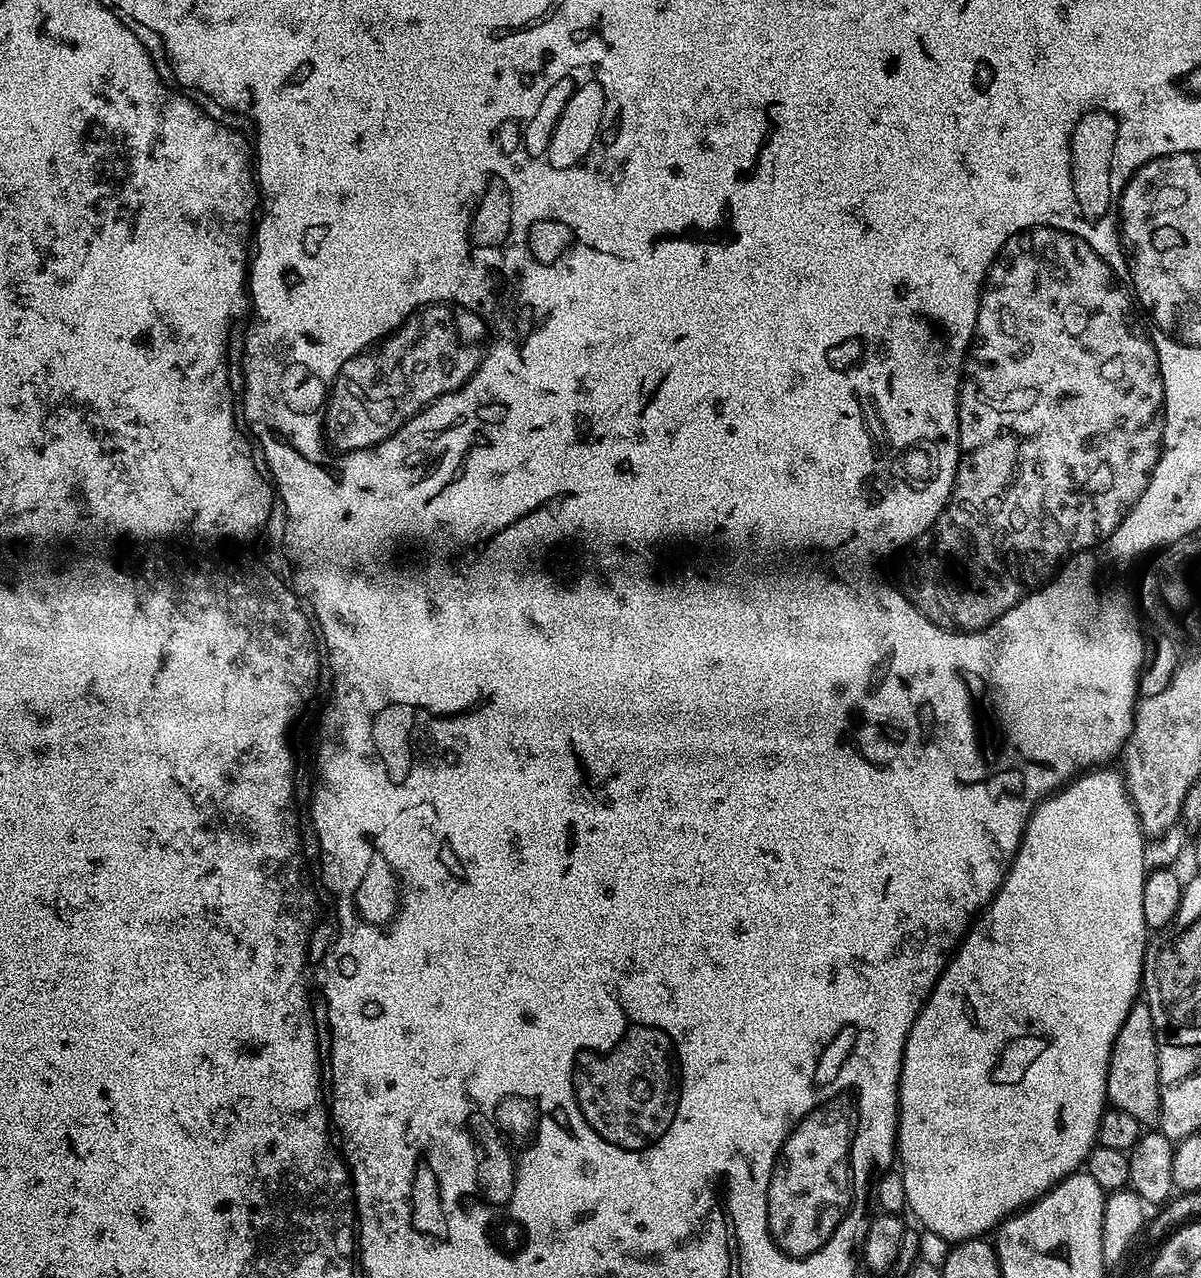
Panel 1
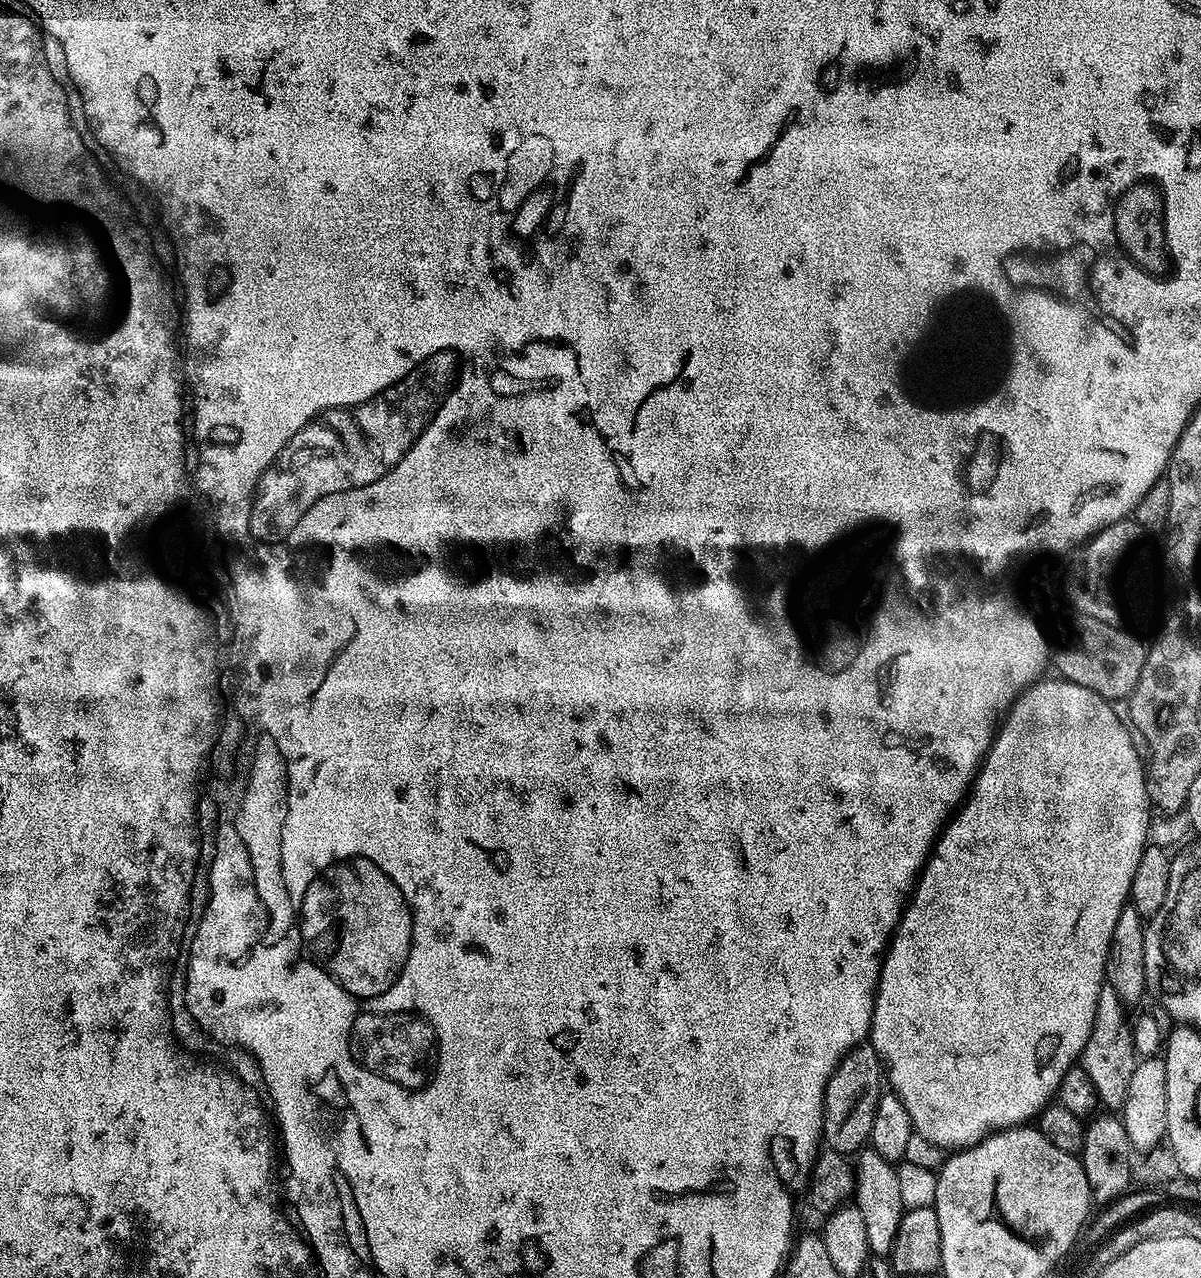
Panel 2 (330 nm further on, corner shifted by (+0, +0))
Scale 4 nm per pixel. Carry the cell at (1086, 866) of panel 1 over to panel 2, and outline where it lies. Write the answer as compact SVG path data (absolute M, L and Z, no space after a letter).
M1055 678L1056 680L1041 679L1032 684L1030 688L1022 691L1016 701L1008 708L1002 723L992 741L991 748L988 749L987 756L984 757L977 773L975 781L963 801L962 807L949 819L944 825L915 885L914 891L910 896L910 903L903 909L899 924L896 925L895 933L886 949L886 955L880 966L880 980L876 984L876 1005L872 1011L872 1030L870 1033L870 1042L876 1048L876 1052L881 1058L883 1067L886 1069L886 1080L890 1085L894 1095L906 1106L906 1110L912 1119L912 1127L917 1137L925 1136L932 1144L937 1144L940 1148L947 1150L963 1150L971 1148L974 1144L979 1144L993 1132L1001 1131L1005 1128L1015 1128L1017 1126L1027 1125L1035 1121L1040 1113L1053 1103L1054 1097L1060 1091L1062 1078L1070 1069L1081 1059L1081 1052L1086 1046L1087 1039L1090 1038L1092 1023L1095 1018L1095 1008L1098 1006L1100 992L1106 988L1104 978L1104 959L1108 956L1108 947L1114 934L1114 926L1118 923L1118 918L1122 910L1130 900L1130 886L1134 878L1134 870L1138 870L1138 858L1142 858L1146 845L1149 843L1148 829L1150 821L1150 801L1148 799L1148 782L1146 779L1146 764L1142 759L1141 749L1130 731L1129 725L1115 712L1113 705L1094 690L1086 686L1078 686L1070 680Z

